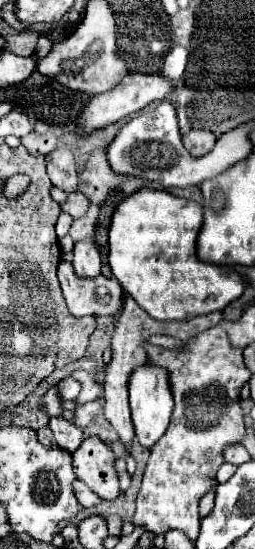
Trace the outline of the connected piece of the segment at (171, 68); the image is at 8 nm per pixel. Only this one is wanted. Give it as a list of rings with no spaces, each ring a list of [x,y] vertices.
[[[176,46],[174,50],[170,50],[164,58],[164,66],[162,66],[162,78],[170,78],[172,82],[178,82],[184,74],[188,62],[188,50],[182,46]]]

